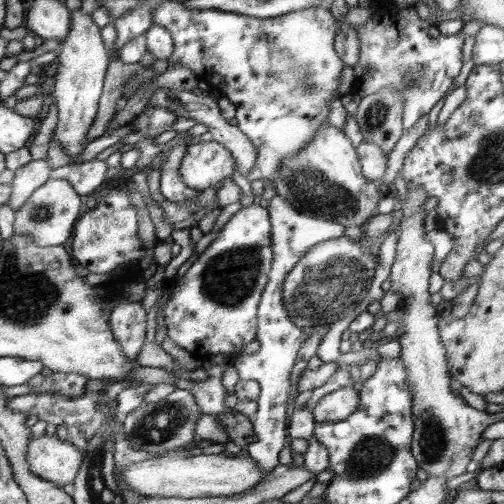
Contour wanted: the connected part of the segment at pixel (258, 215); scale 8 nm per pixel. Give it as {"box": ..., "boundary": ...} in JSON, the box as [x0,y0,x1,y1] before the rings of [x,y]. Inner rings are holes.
{"box":[164,203,272,362],"boundary":[[[252,203],[239,209],[217,234],[215,240],[198,256],[188,272],[173,284],[172,294],[164,306],[164,324],[167,336],[180,348],[190,352],[197,360],[204,362],[217,354],[234,356],[242,354],[244,346],[257,340],[258,302],[272,265],[271,222],[268,209]]]}

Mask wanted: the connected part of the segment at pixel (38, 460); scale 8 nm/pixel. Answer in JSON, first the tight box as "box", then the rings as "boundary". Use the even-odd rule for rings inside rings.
{"box":[27,435,83,489],"boundary":[[[57,435],[32,437],[27,461],[31,471],[44,480],[70,489],[83,466],[83,453],[74,445],[58,439]]]}

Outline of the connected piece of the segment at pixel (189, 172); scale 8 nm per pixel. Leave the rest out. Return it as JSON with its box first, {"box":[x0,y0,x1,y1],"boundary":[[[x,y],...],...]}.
{"box":[180,141,234,191],"boundary":[[[198,141],[187,146],[180,176],[187,186],[205,191],[234,174],[231,151],[216,141]]]}

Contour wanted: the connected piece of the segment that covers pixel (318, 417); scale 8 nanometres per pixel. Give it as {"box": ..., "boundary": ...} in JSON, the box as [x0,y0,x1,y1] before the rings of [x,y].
{"box":[312,383,359,422],"boundary":[[[352,383],[320,398],[312,410],[315,421],[338,422],[347,419],[359,406],[359,394]]]}

